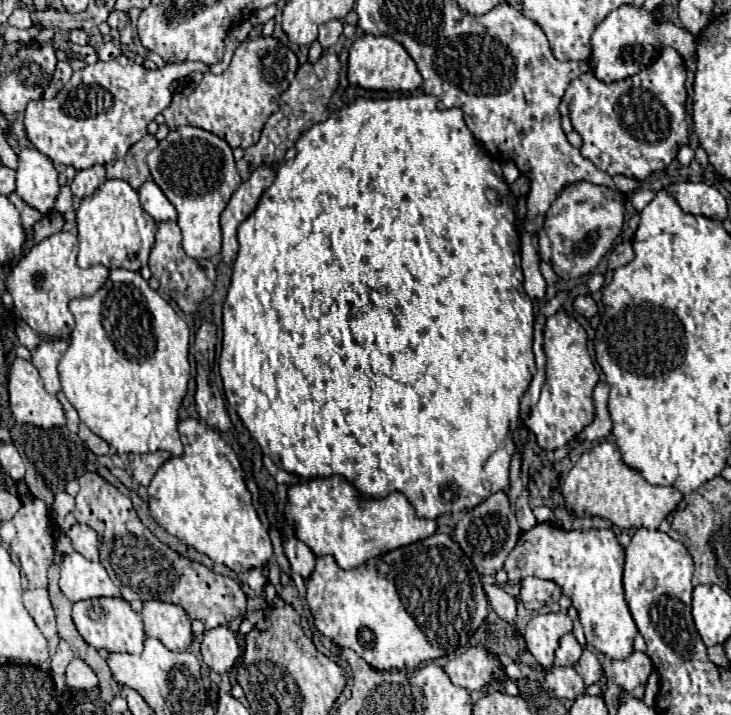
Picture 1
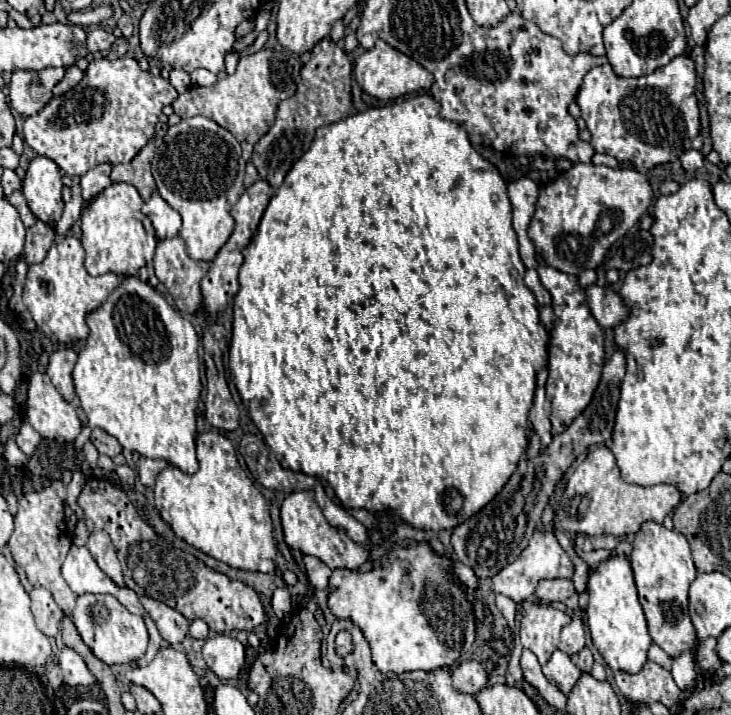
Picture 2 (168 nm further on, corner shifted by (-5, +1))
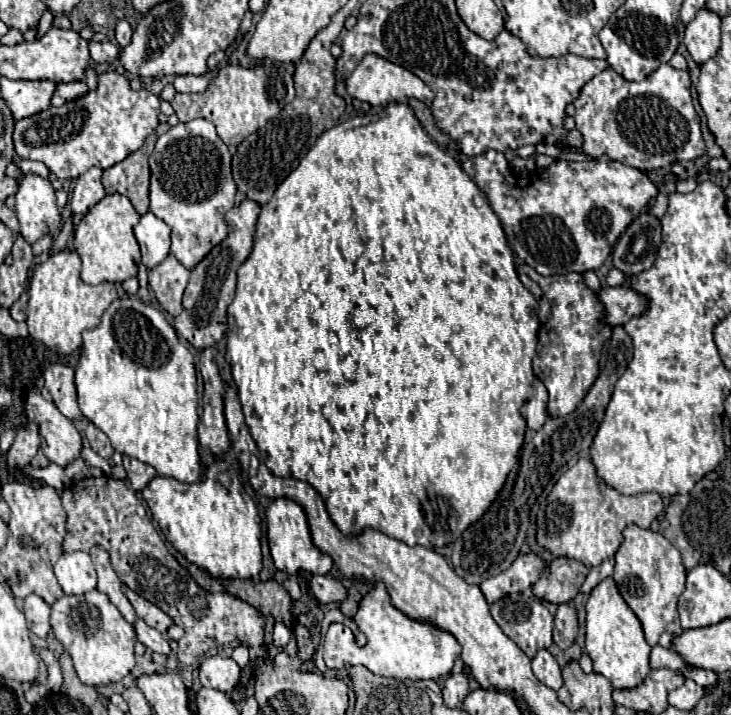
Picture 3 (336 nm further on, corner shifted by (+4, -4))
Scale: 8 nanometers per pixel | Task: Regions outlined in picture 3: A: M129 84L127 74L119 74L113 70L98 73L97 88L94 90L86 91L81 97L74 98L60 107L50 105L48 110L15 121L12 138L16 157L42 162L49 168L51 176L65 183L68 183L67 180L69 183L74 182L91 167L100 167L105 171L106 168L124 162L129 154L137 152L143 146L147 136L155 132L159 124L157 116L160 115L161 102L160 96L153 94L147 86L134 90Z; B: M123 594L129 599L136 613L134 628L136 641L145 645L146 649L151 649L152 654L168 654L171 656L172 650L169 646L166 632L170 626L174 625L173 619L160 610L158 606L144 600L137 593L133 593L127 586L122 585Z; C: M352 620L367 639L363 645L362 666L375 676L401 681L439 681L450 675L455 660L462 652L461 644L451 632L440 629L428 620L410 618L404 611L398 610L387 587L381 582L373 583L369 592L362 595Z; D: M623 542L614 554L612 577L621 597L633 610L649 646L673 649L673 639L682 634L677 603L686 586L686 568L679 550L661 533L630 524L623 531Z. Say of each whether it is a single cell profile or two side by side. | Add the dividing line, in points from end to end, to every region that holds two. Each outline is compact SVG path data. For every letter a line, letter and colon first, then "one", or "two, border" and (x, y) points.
A: one
B: two, border (136, 617), (141, 617), (149, 625), (165, 635)
C: one
D: one

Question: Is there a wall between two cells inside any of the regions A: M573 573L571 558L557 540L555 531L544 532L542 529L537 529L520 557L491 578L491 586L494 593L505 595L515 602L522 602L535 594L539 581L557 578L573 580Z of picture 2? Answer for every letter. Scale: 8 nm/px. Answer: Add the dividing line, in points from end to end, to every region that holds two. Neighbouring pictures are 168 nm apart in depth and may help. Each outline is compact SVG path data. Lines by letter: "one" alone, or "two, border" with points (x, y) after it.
A: one

